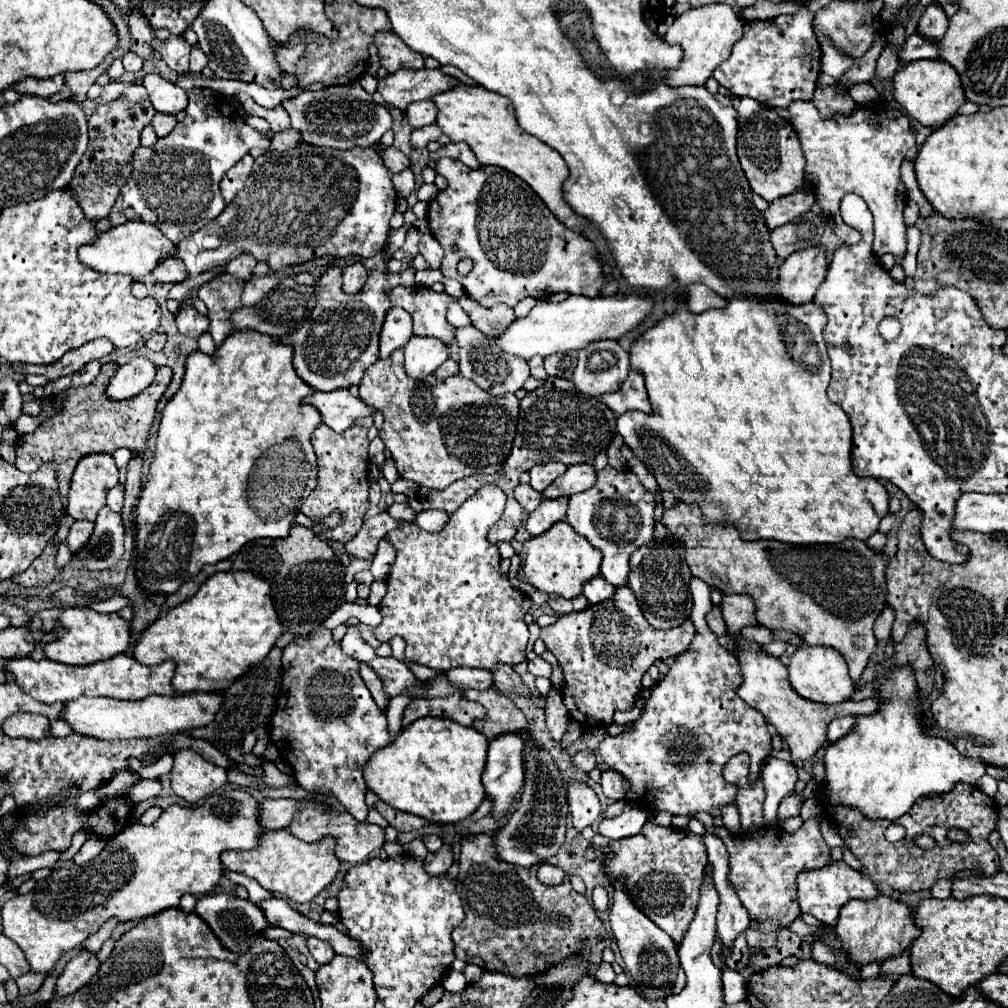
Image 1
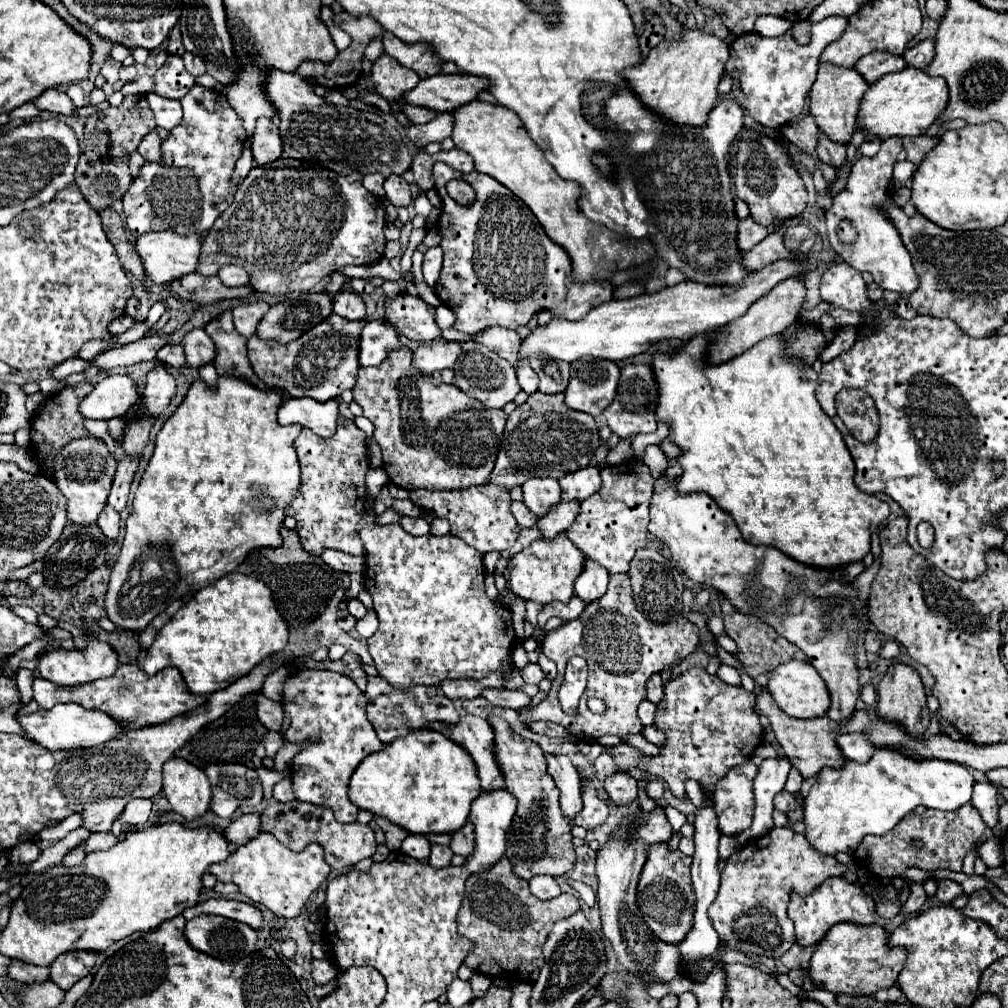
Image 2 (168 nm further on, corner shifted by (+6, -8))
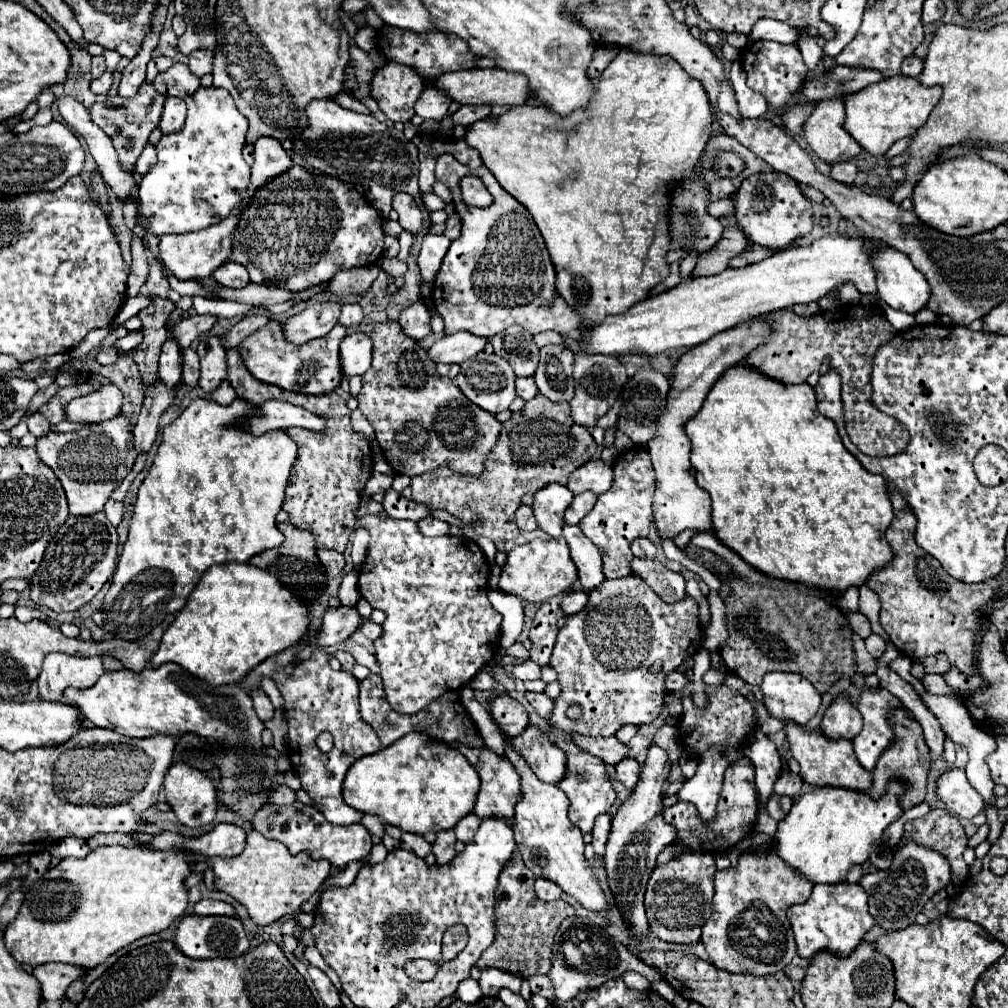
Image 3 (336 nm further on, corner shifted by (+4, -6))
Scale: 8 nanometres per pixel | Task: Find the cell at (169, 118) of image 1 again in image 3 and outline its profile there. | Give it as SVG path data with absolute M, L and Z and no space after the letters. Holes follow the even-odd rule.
M148 142L148 144L144 146L144 150L142 150L142 154L140 154L134 170L136 170L138 174L146 174L154 164L156 164L156 146Z

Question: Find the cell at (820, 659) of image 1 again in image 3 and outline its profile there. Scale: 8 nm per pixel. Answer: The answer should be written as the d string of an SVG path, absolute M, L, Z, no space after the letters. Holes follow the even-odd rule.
M768 672L760 686L764 706L778 720L794 720L802 726L814 718L820 708L822 694L800 674Z

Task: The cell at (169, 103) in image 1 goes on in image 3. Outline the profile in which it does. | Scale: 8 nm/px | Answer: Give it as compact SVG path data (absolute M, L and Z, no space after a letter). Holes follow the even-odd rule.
M166 98L164 100L164 112L160 118L160 130L164 134L178 132L184 126L186 118L186 104L182 98Z

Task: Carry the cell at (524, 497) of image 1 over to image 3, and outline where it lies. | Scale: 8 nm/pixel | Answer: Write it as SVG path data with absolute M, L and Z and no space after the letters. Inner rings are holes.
M522 504L522 506L516 510L516 524L518 524L518 528L520 528L522 532L526 532L526 530L536 530L536 528L538 528L530 506L524 506L524 504Z

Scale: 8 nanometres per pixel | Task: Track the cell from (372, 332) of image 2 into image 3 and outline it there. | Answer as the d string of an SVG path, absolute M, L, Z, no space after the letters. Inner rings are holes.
M350 332L340 344L340 362L346 376L364 374L372 362L372 340L368 334Z

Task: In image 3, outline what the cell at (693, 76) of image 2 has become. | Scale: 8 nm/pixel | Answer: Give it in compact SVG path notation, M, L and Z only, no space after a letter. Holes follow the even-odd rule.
M626 48L620 50L620 54L608 64L608 68L602 72L598 80L598 92L594 94L590 106L586 110L578 110L566 118L560 118L556 112L544 108L544 106L532 106L532 104L522 104L522 106L512 106L506 114L502 116L488 116L482 118L480 122L474 122L470 128L466 128L466 144L476 148L480 152L482 164L496 176L500 186L512 194L520 204L528 208L532 214L546 248L550 252L550 258L556 266L556 290L564 296L564 300L576 308L582 314L582 328L584 326L594 326L596 322L602 322L606 314L620 314L634 306L636 302L644 300L648 292L660 284L668 276L668 264L666 264L666 252L670 246L668 238L668 220L666 220L666 208L668 208L668 188L672 182L680 178L688 178L692 168L696 166L708 138L712 132L712 122L714 122L714 110L708 102L708 94L702 86L700 80L692 78L682 66L668 56L644 56L644 54L634 54Z

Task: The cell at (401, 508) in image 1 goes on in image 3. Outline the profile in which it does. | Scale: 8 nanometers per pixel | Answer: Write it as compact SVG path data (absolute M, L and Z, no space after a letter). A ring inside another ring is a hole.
M432 516L424 518L418 522L418 528L424 536L446 536L448 534L448 524L442 520L436 520Z

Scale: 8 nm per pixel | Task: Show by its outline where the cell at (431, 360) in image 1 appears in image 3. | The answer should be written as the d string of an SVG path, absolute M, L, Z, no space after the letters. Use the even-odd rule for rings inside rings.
M456 332L434 342L428 356L434 364L462 364L484 350L488 338L480 338L468 332Z

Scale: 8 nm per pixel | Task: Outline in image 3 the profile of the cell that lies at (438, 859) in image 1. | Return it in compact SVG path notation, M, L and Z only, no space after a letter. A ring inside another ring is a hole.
M452 830L438 834L436 842L432 844L432 854L436 856L438 864L448 864L456 856L454 844L456 844L456 836L454 836Z

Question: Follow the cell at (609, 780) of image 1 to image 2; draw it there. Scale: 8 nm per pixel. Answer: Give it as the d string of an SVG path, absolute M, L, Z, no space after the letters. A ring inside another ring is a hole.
M614 772L604 780L604 788L616 804L628 804L636 800L636 778L632 778L628 772Z

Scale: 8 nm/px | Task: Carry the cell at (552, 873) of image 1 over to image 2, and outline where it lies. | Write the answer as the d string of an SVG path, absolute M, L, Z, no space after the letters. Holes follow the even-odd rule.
M534 876L534 880L530 880L530 892L540 900L550 900L562 894L558 882L552 876Z

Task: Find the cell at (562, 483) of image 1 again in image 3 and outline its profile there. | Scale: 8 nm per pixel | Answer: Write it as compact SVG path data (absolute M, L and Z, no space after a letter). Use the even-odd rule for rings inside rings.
M590 460L584 466L580 466L580 470L574 470L572 478L568 480L568 490L572 490L572 494L580 494L580 492L594 492L594 494L602 494L612 486L612 466L604 464L602 460Z

